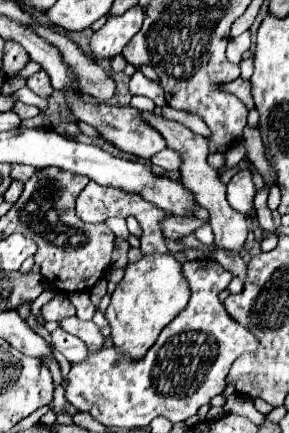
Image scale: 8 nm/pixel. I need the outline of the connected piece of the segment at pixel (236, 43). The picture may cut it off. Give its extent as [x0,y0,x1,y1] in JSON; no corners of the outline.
[226,32,250,64]

